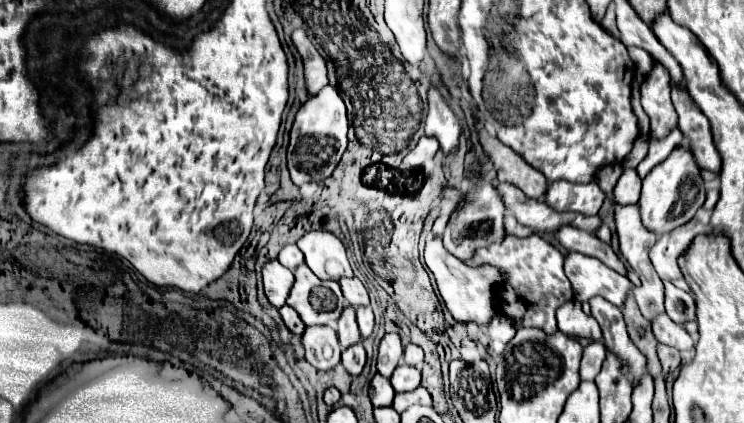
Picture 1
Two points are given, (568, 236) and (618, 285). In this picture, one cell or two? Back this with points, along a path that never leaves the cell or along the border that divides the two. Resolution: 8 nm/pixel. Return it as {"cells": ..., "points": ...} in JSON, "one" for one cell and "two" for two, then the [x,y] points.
{"cells":"two","points":[[566,253],[579,252],[586,256],[593,256],[604,262],[606,266],[616,270],[616,272],[627,275]]}

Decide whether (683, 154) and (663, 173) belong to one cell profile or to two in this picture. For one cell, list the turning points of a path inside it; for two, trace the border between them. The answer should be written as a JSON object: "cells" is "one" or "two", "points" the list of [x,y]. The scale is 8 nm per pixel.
{"cells":"one","points":[[668,182]]}

